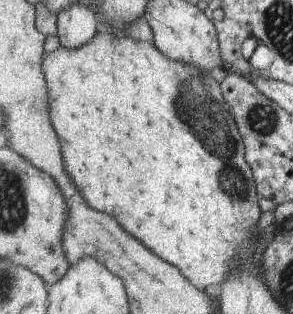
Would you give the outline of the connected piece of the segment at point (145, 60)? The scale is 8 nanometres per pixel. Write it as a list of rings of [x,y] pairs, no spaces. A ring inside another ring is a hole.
[[[102,27],[83,46],[70,49],[61,45],[58,49],[45,53],[42,67],[48,86],[50,119],[62,148],[65,170],[85,197],[87,204],[92,209],[114,216],[131,236],[140,240],[159,258],[182,270],[189,282],[199,290],[217,291],[218,287],[230,277],[230,272],[233,270],[232,262],[253,254],[252,244],[255,237],[259,238],[258,222],[263,214],[259,206],[261,198],[258,195],[254,170],[246,161],[246,145],[240,128],[235,126],[236,120],[233,120],[231,105],[226,101],[219,82],[209,71],[201,67],[169,58],[154,42],[115,34],[112,30]]]

